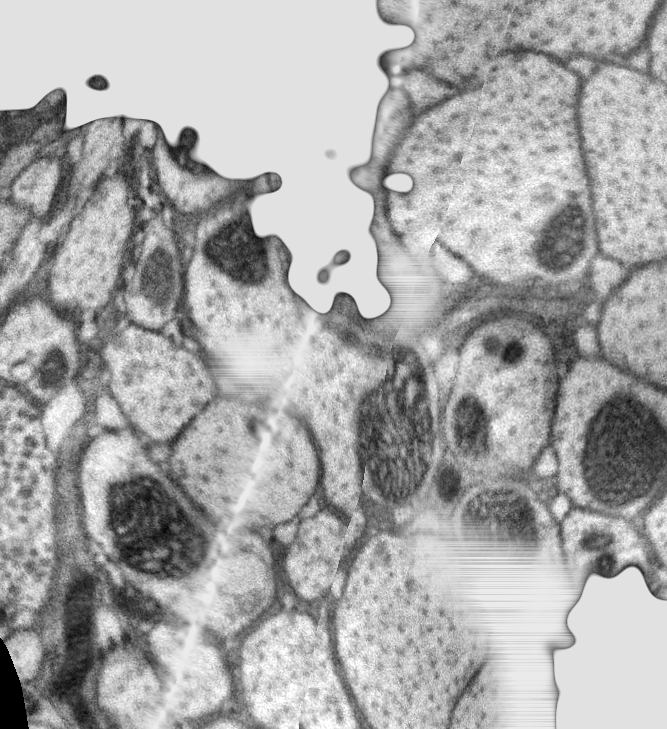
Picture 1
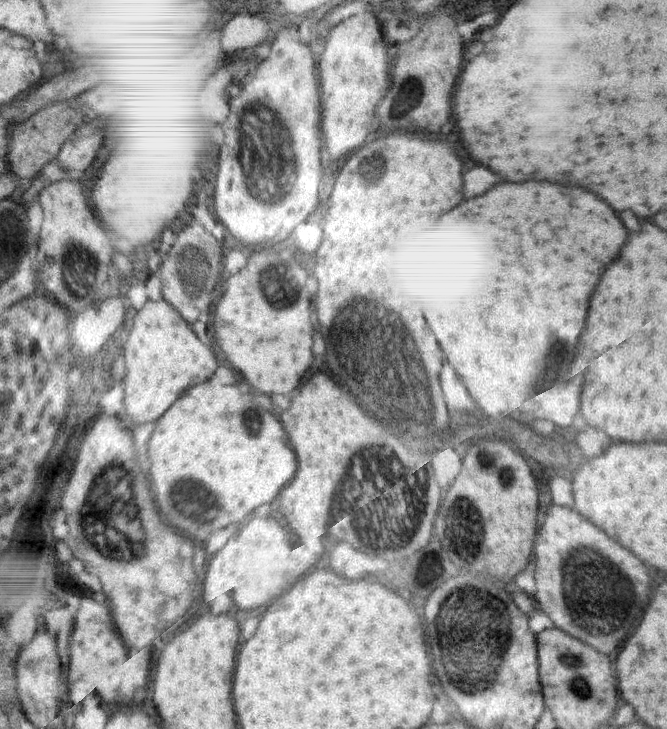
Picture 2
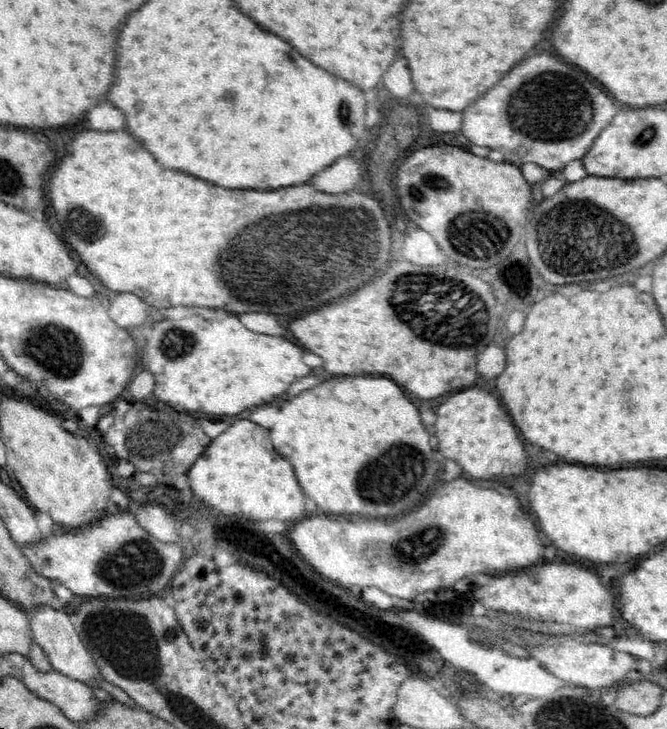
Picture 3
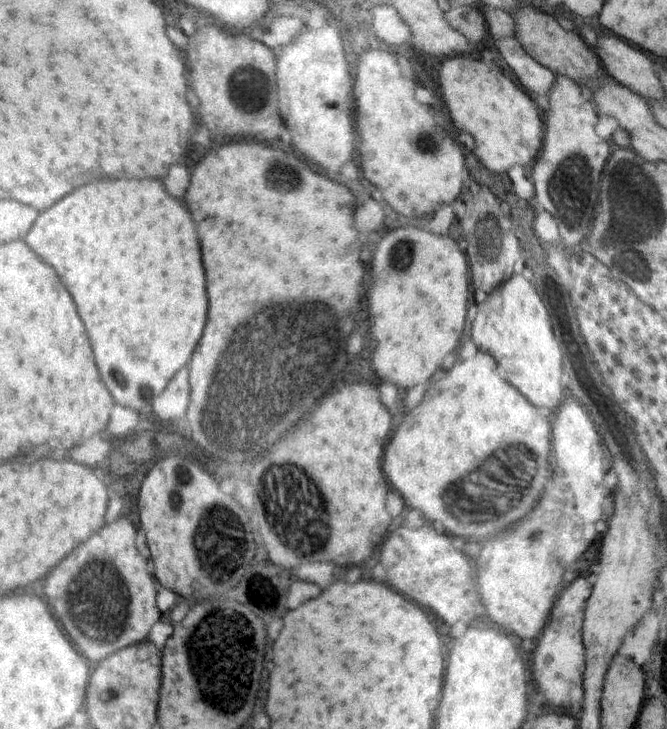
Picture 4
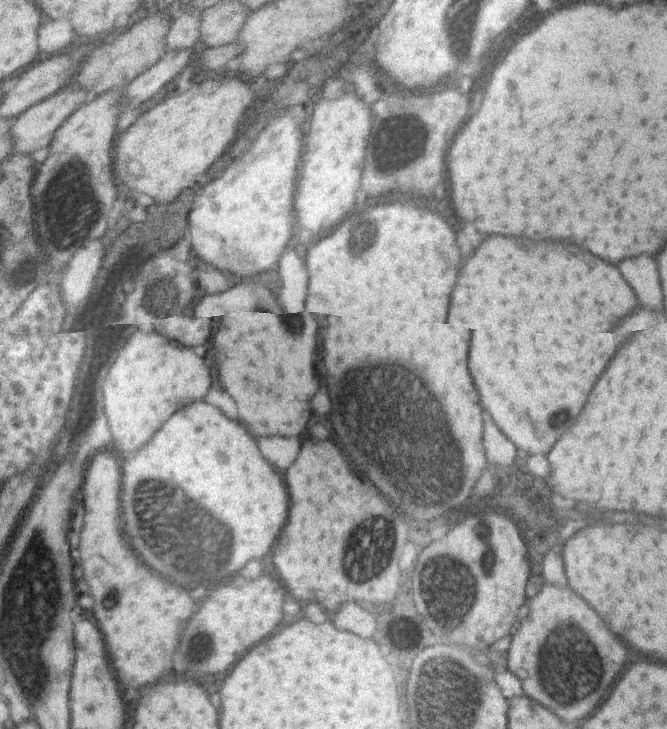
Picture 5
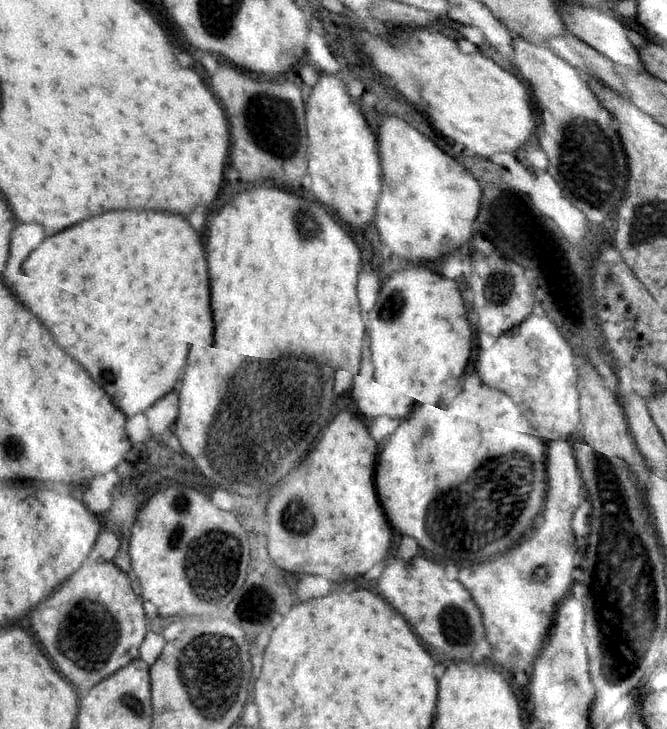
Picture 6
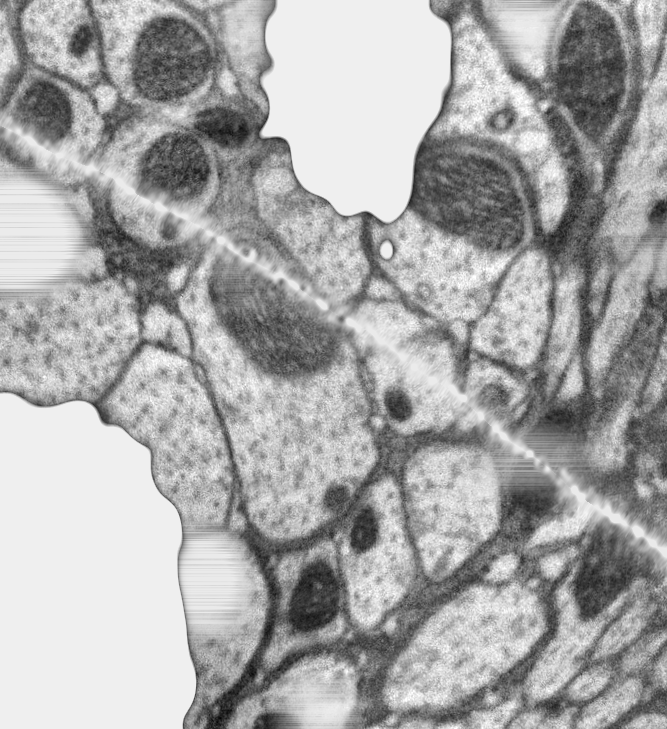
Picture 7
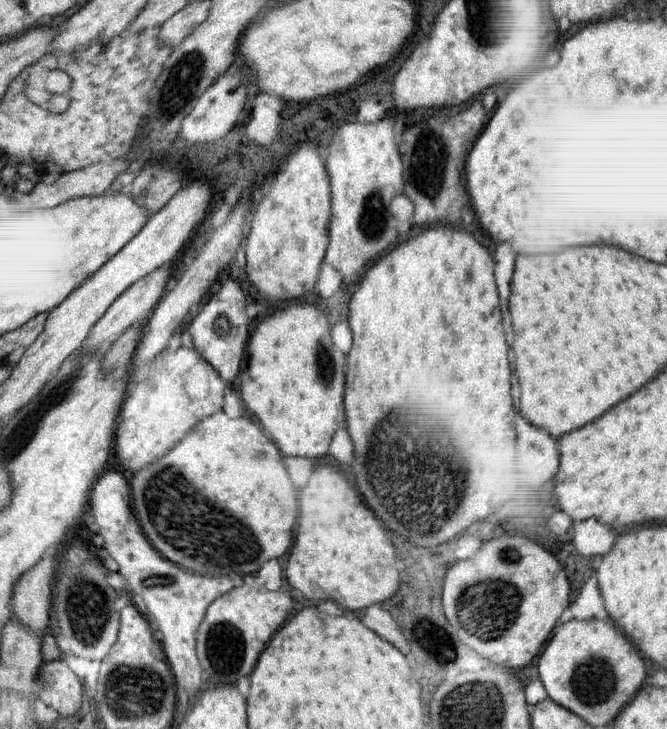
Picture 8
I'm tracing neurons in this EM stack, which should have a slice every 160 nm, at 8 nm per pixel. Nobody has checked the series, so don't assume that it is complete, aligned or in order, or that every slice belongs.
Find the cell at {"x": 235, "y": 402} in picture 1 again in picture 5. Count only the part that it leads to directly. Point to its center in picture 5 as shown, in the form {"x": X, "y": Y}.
{"x": 199, "y": 501}

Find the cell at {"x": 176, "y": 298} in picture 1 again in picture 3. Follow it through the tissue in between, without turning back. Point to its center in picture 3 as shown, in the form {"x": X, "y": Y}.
{"x": 171, "y": 445}

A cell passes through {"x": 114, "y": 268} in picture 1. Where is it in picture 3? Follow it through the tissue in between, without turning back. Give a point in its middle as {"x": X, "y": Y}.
{"x": 62, "y": 476}

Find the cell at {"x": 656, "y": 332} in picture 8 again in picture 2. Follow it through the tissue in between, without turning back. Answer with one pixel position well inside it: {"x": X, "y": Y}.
{"x": 505, "y": 286}

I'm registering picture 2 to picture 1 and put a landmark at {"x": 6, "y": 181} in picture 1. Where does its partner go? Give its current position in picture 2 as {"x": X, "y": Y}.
{"x": 52, "y": 109}

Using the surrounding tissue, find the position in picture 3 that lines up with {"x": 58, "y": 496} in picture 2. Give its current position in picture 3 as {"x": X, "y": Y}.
{"x": 338, "y": 591}

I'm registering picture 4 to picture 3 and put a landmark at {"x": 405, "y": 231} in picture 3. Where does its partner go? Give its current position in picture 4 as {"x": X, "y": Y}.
{"x": 220, "y": 449}

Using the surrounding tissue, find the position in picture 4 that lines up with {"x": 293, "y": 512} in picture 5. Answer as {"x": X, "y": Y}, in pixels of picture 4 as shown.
{"x": 377, "y": 480}

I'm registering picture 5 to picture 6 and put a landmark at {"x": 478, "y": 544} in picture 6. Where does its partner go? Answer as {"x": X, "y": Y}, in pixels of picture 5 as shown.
{"x": 178, "y": 579}

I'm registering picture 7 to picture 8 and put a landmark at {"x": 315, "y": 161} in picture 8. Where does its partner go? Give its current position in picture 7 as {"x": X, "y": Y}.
{"x": 435, "y": 541}

